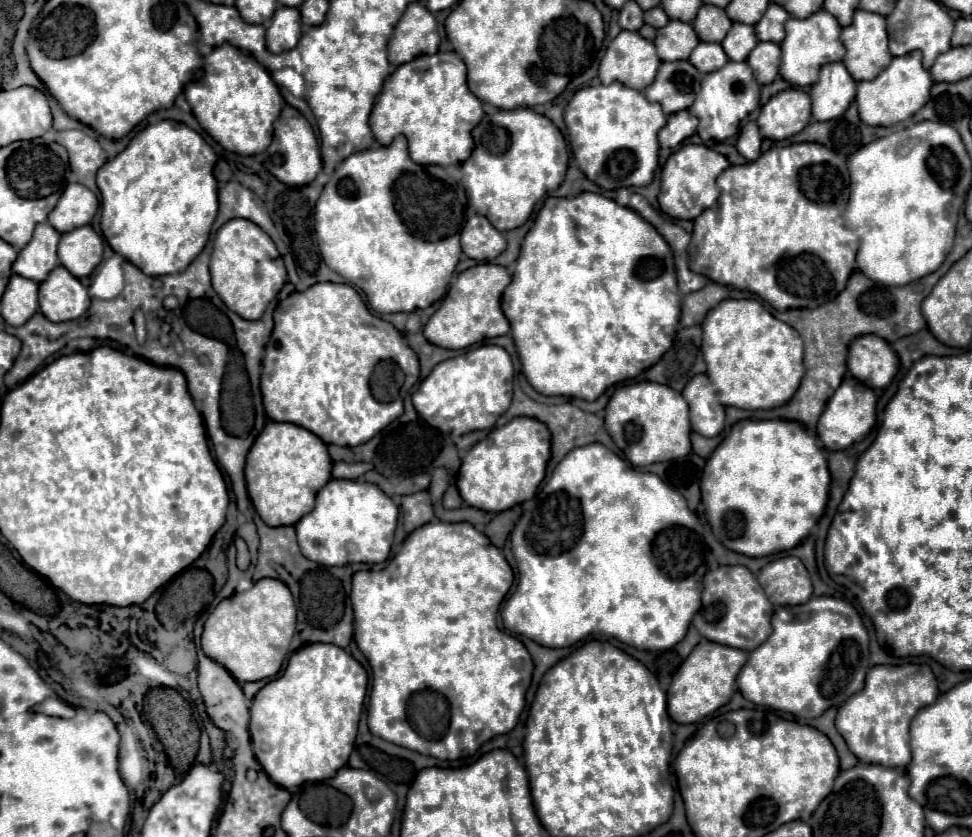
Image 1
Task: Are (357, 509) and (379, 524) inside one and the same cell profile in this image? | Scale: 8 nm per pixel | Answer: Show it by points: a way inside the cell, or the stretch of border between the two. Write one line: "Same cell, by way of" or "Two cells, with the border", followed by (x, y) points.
Same cell, by way of (367, 521)

